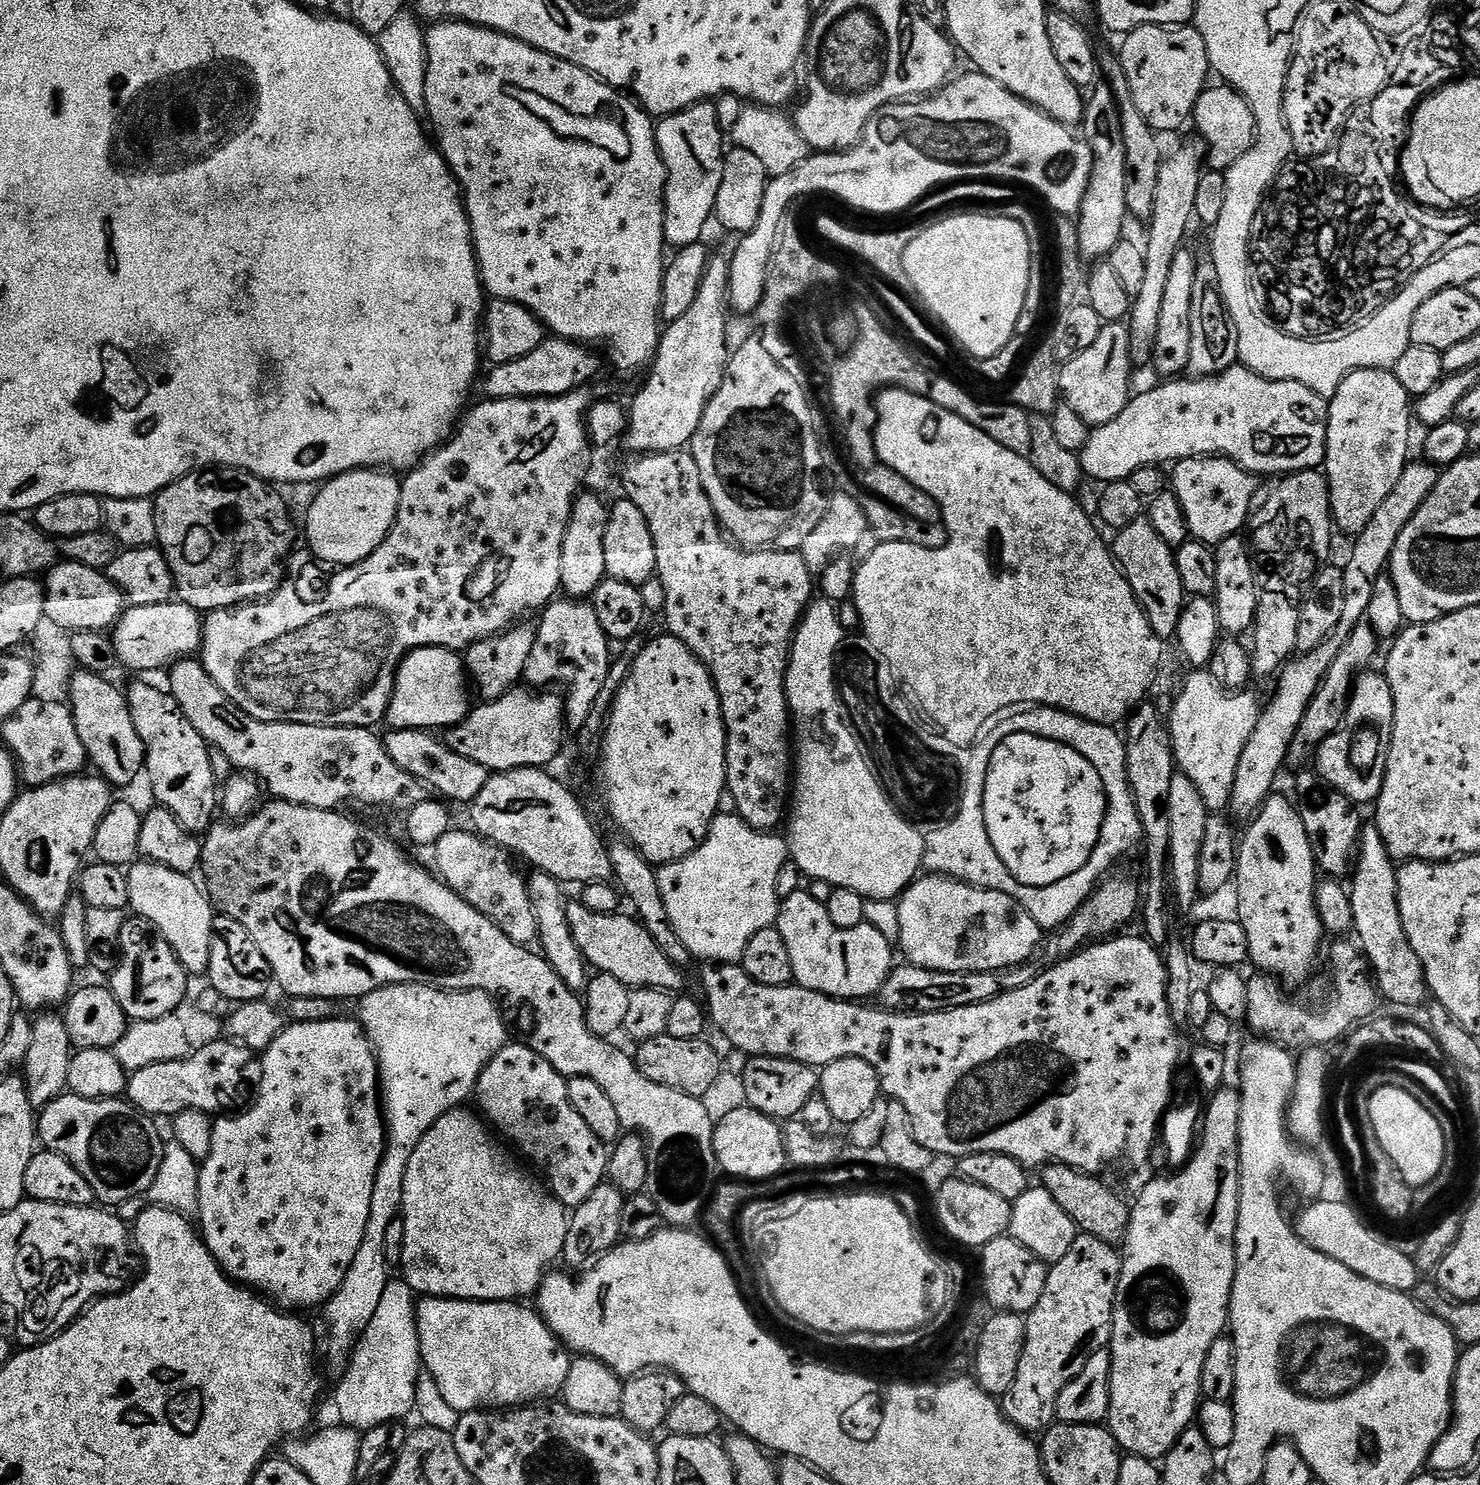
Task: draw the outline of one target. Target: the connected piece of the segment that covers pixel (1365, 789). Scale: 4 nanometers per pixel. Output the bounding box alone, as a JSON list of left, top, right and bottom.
[1314,671,1394,806]

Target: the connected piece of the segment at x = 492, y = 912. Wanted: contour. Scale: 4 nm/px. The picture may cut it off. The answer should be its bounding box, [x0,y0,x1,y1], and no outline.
[436,830,537,945]

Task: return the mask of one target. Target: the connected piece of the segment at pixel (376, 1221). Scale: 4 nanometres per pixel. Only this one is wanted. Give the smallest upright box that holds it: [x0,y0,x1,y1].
[323,984,509,1370]

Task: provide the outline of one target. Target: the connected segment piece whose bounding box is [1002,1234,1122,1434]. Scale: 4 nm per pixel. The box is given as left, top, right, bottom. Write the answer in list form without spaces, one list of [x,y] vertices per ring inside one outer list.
[[[1078,1234],[1074,1238],[1074,1246],[1066,1250],[1065,1256],[1058,1263],[1049,1267],[1046,1290],[1042,1290],[1038,1306],[1034,1306],[1034,1310],[1026,1316],[1026,1342],[1022,1350],[1022,1362],[1018,1362],[1014,1386],[1010,1386],[1002,1398],[1005,1418],[1021,1432],[1040,1434],[1051,1428],[1056,1420],[1058,1394],[1062,1394],[1068,1383],[1082,1374],[1092,1355],[1109,1347],[1121,1259],[1121,1253],[1113,1245],[1102,1242],[1102,1238]]]

